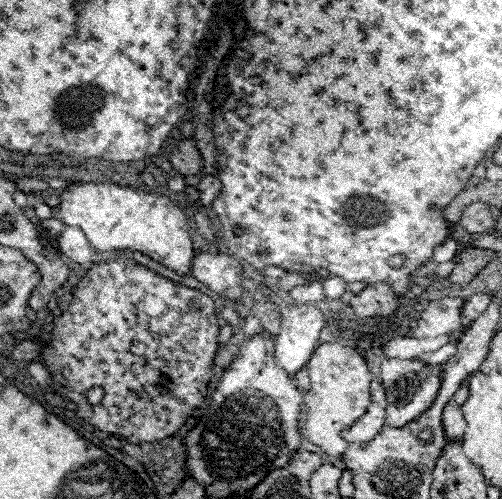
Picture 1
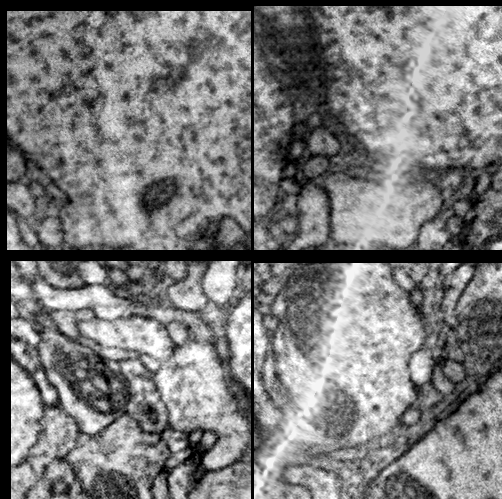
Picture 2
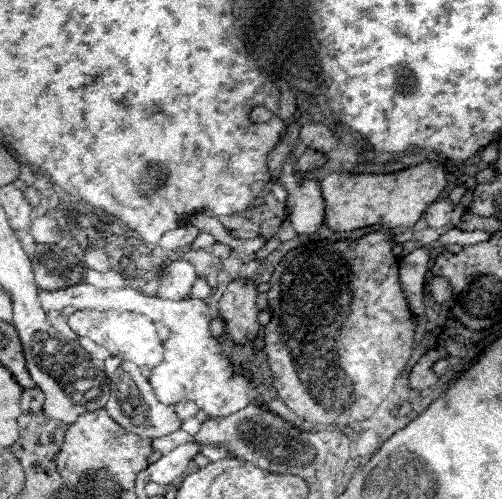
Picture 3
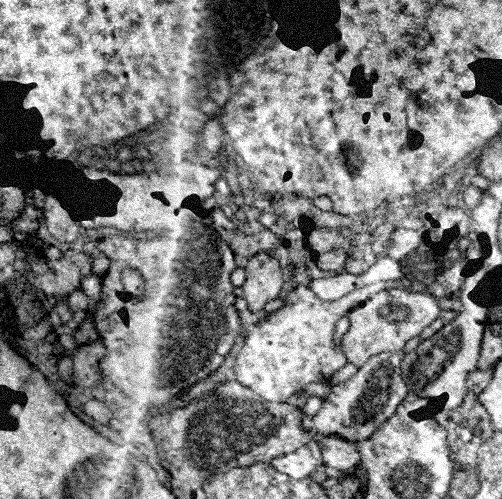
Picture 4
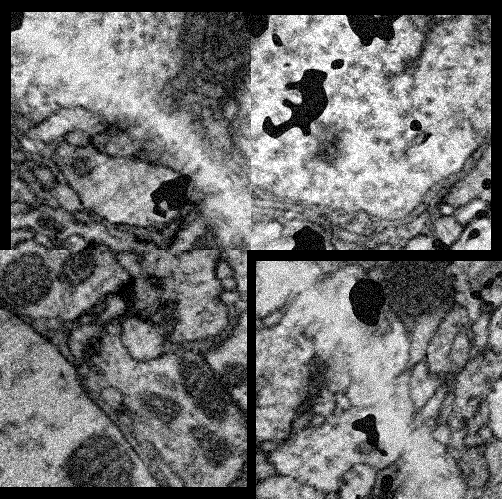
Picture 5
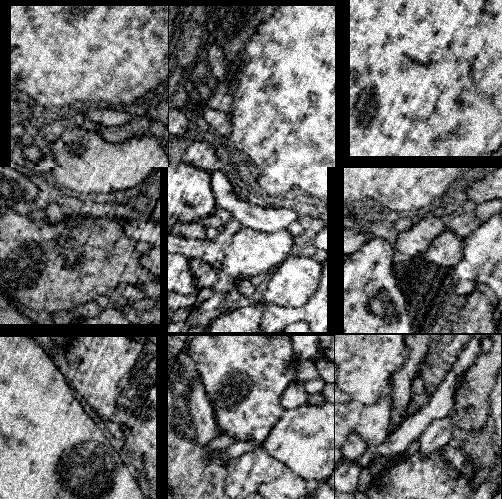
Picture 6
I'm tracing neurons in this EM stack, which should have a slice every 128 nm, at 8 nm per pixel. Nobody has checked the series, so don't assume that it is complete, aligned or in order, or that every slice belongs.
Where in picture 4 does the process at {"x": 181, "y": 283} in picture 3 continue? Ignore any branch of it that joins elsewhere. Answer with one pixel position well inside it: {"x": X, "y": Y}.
{"x": 336, "y": 260}

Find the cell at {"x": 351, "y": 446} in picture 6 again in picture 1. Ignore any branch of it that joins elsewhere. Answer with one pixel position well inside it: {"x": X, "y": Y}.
{"x": 325, "y": 485}

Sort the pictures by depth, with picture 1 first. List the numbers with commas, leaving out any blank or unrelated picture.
1, 2, 3, 4, 5, 6

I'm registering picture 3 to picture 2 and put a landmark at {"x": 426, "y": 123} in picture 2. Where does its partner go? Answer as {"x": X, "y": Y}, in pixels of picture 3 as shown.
{"x": 430, "y": 112}

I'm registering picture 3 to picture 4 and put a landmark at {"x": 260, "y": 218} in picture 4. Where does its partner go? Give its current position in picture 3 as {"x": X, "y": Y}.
{"x": 243, "y": 228}

